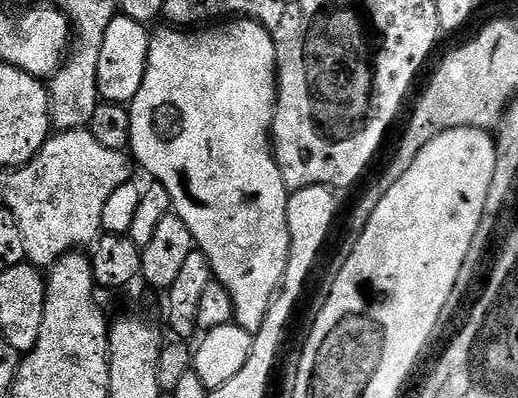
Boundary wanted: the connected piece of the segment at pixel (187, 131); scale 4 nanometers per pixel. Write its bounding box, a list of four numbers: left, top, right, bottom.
[129,18,291,333]

